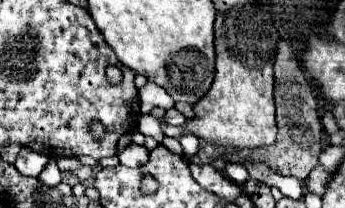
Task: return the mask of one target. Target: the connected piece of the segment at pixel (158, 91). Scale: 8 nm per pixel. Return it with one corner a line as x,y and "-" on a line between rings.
146,82
140,90
138,90
138,98
140,98
140,112
150,112
154,106
160,106
160,108
172,108
174,106
174,100
170,98
170,94
160,88
158,84
152,84
152,82

